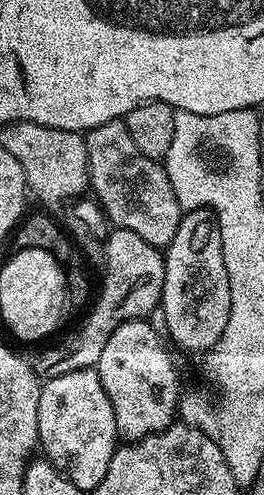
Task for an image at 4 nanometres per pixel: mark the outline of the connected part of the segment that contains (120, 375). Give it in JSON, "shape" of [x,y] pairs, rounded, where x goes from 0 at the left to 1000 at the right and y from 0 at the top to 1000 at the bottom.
{"shape":[[[515,646],[458,655],[398,687],[398,705],[367,741],[375,766],[428,816],[443,840],[443,873],[470,895],[527,893],[549,881],[591,877],[667,851],[686,790],[678,790],[678,756],[663,749],[663,731],[640,709],[617,701],[625,683],[568,659],[568,648]]]}

